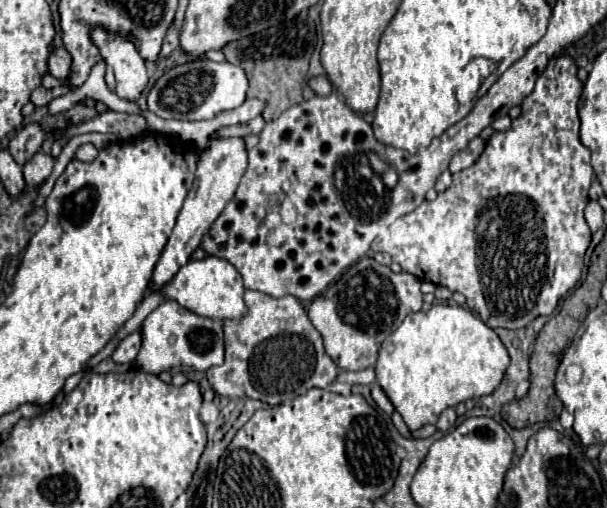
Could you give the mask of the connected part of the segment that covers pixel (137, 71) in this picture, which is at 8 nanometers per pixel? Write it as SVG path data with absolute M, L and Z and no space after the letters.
M102 27L92 29L92 41L100 49L104 61L112 65L116 75L116 95L126 101L138 101L148 87L146 61L138 55L136 47L120 33L106 31Z

